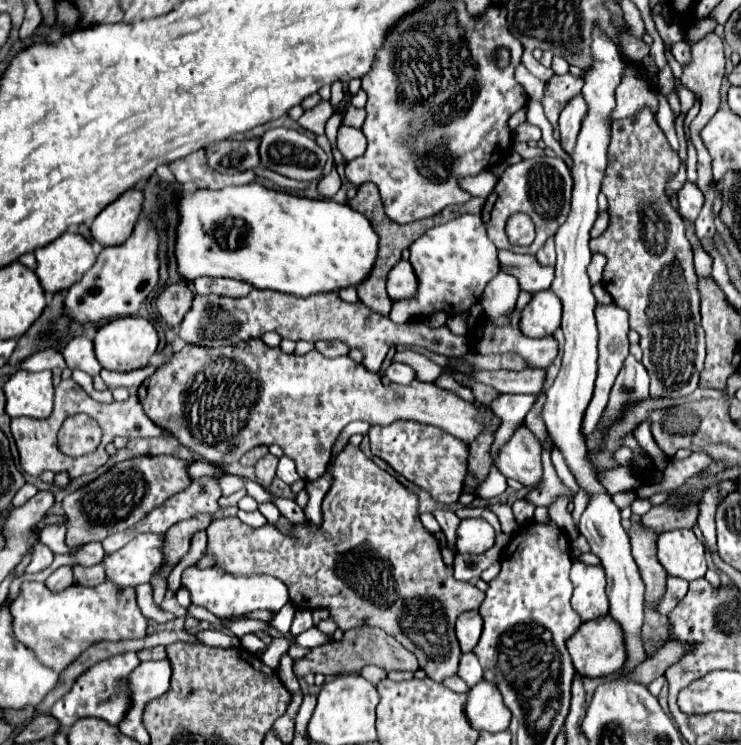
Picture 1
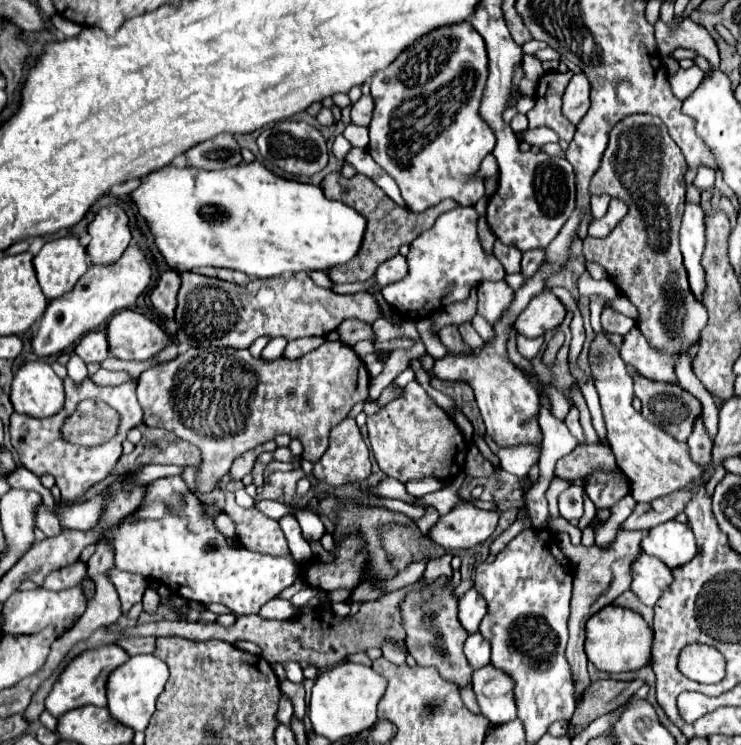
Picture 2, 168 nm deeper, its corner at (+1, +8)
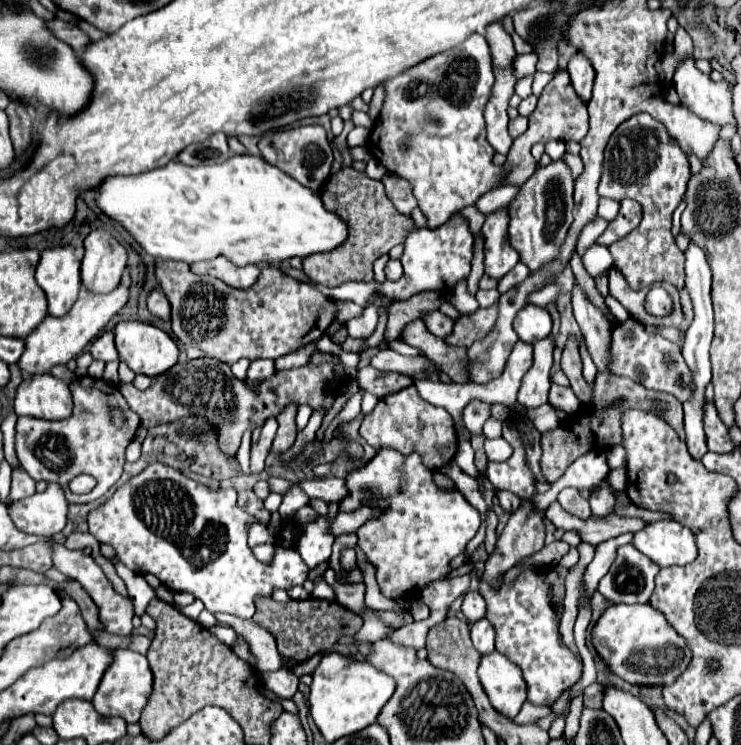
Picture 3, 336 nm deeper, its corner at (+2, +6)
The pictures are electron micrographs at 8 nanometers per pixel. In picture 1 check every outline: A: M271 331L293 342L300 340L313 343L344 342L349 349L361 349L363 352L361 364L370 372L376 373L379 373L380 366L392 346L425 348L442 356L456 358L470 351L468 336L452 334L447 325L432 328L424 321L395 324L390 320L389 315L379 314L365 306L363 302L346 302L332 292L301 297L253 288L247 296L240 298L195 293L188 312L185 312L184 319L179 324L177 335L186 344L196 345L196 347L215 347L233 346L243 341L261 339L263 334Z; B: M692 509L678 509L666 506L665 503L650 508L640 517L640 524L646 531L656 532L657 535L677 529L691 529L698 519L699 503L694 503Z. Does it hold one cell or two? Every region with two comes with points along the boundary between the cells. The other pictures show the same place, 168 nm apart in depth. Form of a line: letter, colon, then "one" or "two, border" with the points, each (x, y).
A: one
B: one

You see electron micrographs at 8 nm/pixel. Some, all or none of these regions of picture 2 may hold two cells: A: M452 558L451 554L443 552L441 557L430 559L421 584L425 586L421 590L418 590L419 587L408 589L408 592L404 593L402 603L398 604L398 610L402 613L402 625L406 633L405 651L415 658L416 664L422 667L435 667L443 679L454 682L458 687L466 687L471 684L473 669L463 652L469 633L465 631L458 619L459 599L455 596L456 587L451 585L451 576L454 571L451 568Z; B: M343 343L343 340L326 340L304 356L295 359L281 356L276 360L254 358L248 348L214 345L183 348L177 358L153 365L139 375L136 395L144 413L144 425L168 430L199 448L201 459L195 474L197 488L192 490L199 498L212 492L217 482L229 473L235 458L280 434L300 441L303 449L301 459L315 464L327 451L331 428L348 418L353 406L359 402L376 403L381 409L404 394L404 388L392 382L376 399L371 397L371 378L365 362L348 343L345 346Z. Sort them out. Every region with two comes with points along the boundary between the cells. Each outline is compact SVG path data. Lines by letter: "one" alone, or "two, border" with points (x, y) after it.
A: two, border (450, 577), (443, 574), (434, 580), (423, 582)
B: one

